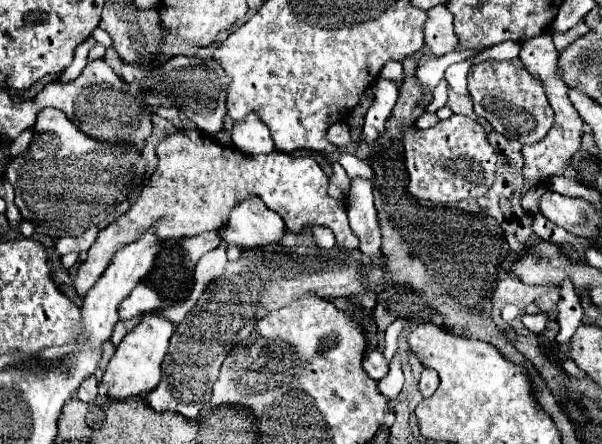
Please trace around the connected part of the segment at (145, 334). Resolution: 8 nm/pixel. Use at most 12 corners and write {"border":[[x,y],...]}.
{"border":[[145,313],[111,357],[103,385],[117,399],[161,379],[175,323]]}

